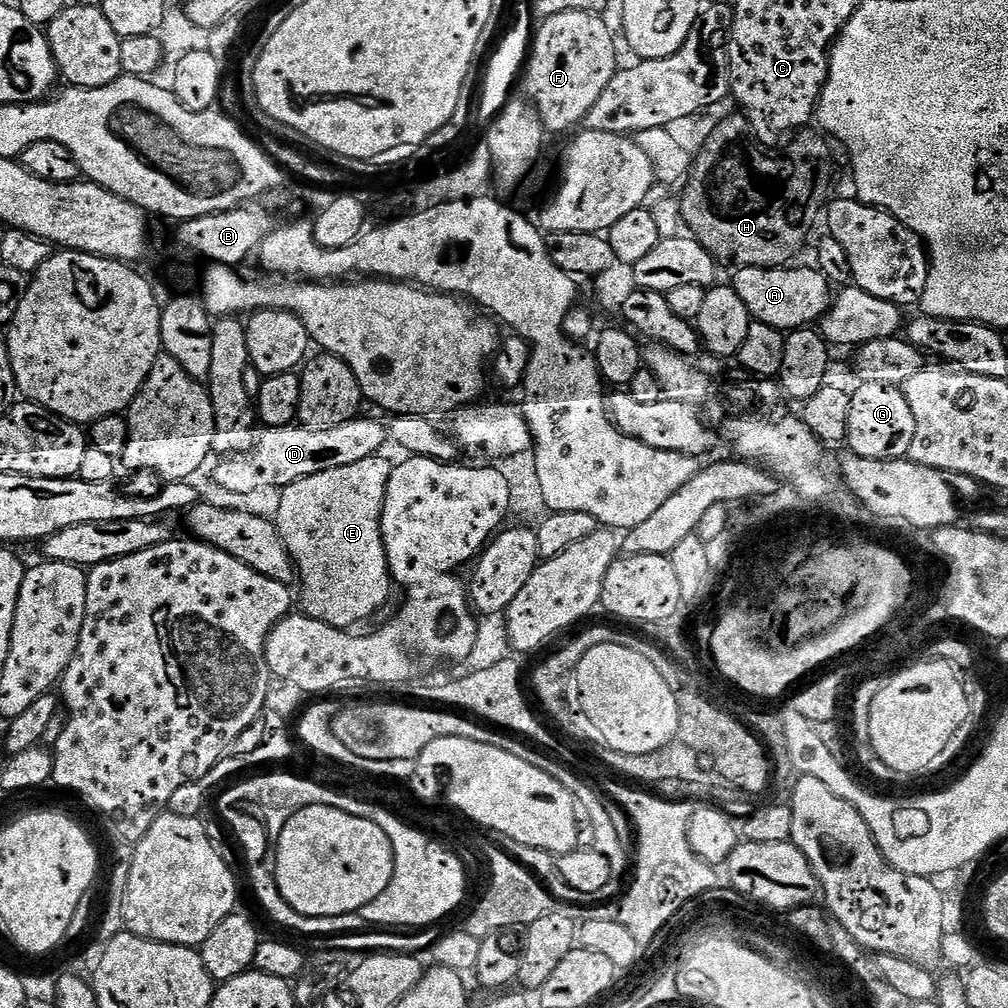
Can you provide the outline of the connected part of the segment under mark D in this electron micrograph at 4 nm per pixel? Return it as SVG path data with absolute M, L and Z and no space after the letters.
M353 418L326 430L303 426L265 427L259 433L258 443L248 452L234 452L221 459L224 461L216 468L216 484L236 496L252 496L267 488L283 490L322 470L338 470L363 460L371 460L384 443L389 443L390 432L376 420L360 419Z

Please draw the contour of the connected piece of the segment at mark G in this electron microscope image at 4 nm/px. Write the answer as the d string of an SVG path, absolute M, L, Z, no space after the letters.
M867 382L851 393L850 426L846 441L851 455L875 460L903 460L914 442L914 414L900 388Z

